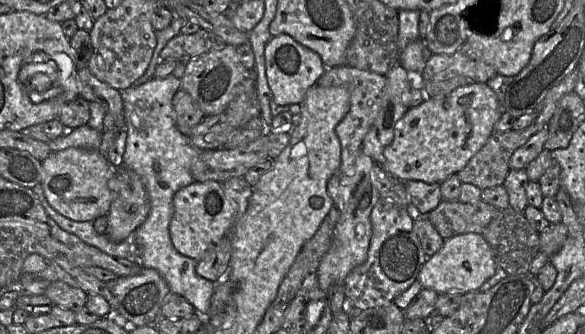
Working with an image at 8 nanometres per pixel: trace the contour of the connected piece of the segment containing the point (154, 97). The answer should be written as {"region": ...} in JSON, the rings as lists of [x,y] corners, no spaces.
{"region":[[[175,16],[168,27],[156,30],[157,44],[145,73],[134,85],[120,90],[127,130],[124,152],[124,167],[140,175],[146,188],[150,212],[146,220],[133,233],[131,242],[134,256],[145,268],[157,270],[171,292],[187,299],[196,309],[196,314],[205,316],[211,303],[215,283],[196,273],[197,261],[179,253],[172,244],[169,226],[174,213],[174,194],[194,182],[191,166],[202,149],[181,133],[175,121],[173,97],[181,88],[181,80],[172,73],[165,78],[155,77],[159,56],[170,39],[181,33],[185,19]]]}

